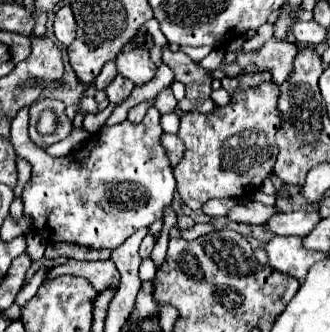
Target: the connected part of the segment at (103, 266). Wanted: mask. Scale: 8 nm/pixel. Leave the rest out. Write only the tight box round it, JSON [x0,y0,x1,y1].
[46,260,120,292]

